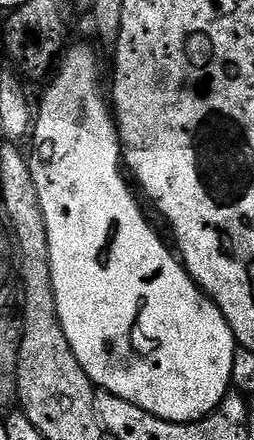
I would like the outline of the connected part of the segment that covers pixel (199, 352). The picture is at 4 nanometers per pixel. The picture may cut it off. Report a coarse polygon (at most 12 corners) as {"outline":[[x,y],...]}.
{"outline":[[88,46],[30,165],[62,332],[167,422],[233,389],[230,324],[122,171]]}

